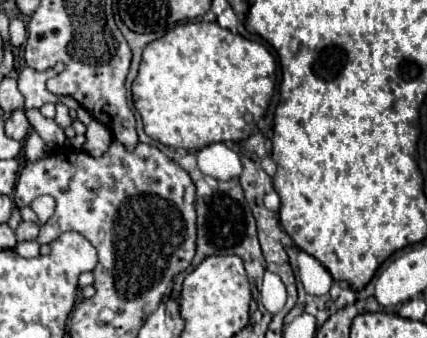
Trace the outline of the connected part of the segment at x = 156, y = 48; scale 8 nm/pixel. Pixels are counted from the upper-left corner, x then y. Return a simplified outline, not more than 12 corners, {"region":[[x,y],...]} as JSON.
{"region":[[179,22],[143,50],[147,136],[189,148],[255,132],[265,46]]}

